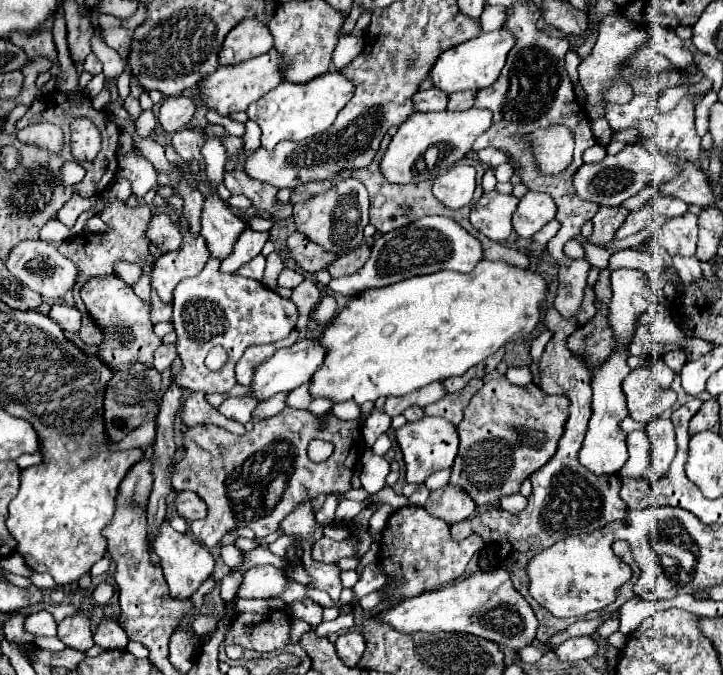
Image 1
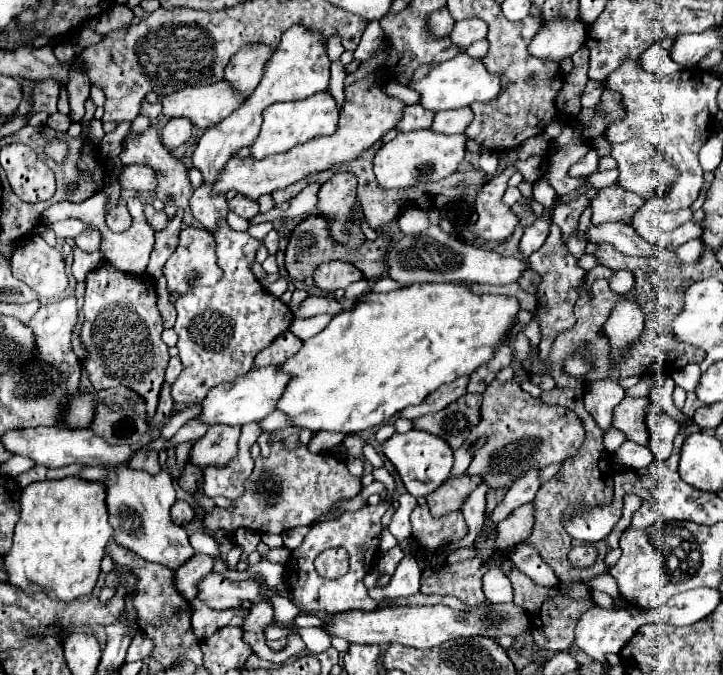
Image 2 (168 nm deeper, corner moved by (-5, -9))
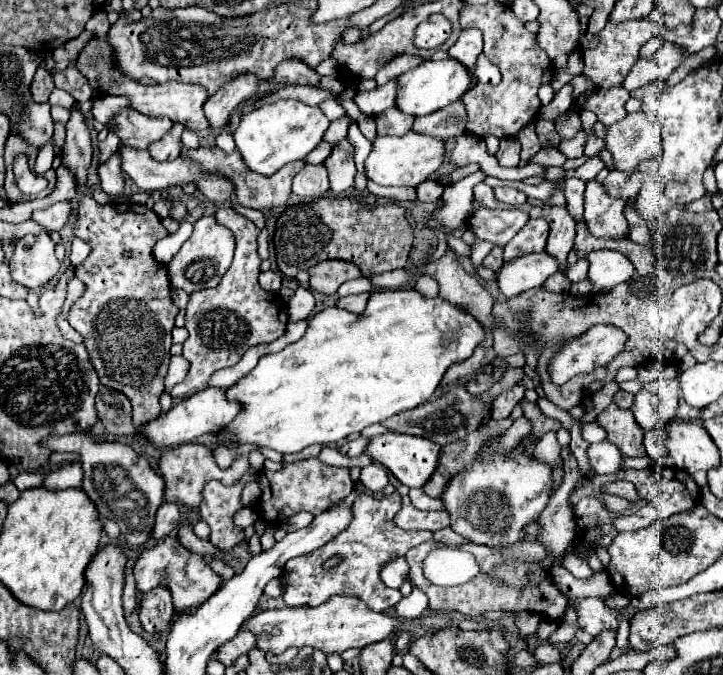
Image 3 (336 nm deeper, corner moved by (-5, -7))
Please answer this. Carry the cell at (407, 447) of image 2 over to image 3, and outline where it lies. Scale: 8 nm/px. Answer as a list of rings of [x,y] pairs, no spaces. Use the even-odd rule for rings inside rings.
[[[391,431],[373,437],[365,449],[371,461],[385,465],[407,487],[423,487],[427,483],[429,475],[433,475],[437,467],[437,451],[441,451],[441,447],[429,443],[427,439],[413,439],[411,435],[393,435]]]

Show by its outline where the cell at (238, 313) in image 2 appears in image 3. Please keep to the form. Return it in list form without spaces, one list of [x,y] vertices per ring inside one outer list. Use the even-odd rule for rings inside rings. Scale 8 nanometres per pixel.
[[[225,205],[215,213],[215,219],[229,227],[237,239],[235,259],[229,271],[223,275],[223,281],[215,289],[195,291],[187,305],[185,327],[189,331],[189,339],[183,343],[183,357],[189,361],[187,377],[173,387],[173,397],[187,397],[195,391],[207,387],[209,377],[223,367],[235,365],[249,347],[271,343],[281,337],[287,329],[287,311],[285,303],[279,295],[261,289],[257,275],[259,275],[259,255],[257,255],[257,235],[259,229],[239,215],[233,207]]]

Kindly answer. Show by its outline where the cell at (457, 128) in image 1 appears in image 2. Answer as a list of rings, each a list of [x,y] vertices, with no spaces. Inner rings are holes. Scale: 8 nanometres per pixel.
[[[417,129],[417,131],[399,133],[391,143],[385,143],[373,159],[373,169],[383,189],[405,189],[405,187],[415,187],[417,183],[433,183],[455,173],[461,161],[465,159],[465,151],[467,151],[465,133],[445,135],[433,129]],[[425,165],[431,167],[429,173],[423,173]]]

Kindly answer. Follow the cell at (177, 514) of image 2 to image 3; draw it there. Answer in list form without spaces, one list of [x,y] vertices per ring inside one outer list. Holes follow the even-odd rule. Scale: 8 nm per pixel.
[[[163,503],[155,517],[153,539],[161,541],[169,533],[173,533],[177,529],[177,525],[179,525],[179,507],[173,507],[173,503]]]

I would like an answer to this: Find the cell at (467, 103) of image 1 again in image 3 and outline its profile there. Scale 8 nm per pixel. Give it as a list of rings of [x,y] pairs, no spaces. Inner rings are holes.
[[[455,101],[449,107],[443,107],[441,111],[417,117],[413,123],[413,131],[439,137],[445,141],[465,133],[465,119],[467,119],[467,111],[463,101]]]

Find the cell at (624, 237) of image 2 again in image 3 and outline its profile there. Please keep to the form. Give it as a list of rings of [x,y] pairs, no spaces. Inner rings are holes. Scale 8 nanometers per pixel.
[[[587,181],[585,189],[585,223],[595,237],[625,237],[627,219],[623,217],[627,201],[611,197],[603,183]]]

